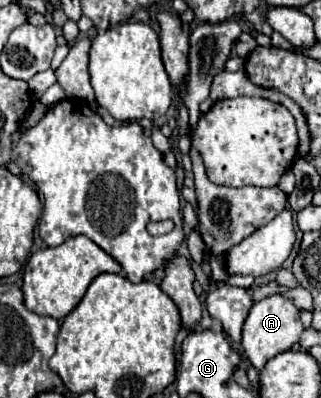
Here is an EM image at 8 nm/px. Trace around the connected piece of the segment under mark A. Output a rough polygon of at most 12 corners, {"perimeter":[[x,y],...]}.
{"perimeter":[[276,293],[256,301],[242,351],[260,371],[294,347],[300,309]]}

